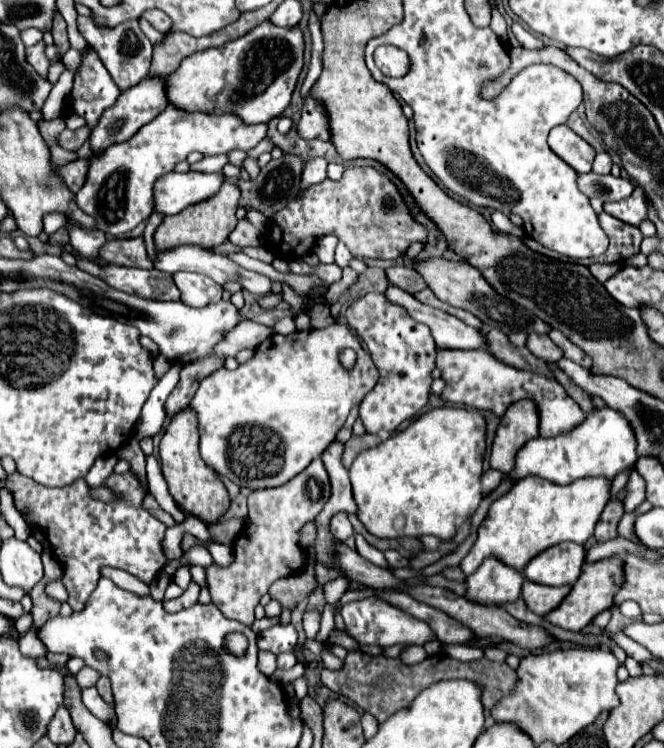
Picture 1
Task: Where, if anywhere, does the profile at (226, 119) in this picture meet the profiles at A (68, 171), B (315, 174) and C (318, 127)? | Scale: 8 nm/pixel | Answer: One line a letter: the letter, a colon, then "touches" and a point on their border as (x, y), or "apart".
A: touches (85, 176)
B: apart
C: apart

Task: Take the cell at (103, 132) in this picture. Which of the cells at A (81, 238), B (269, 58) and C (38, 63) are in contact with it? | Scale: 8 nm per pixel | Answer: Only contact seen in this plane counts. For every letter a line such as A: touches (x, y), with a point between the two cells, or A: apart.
A: apart
B: touches (166, 92)
C: apart

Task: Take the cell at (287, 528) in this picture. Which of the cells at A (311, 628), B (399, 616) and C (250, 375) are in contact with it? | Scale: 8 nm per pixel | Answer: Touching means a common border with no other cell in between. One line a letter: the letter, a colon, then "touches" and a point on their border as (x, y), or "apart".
A: apart
B: apart
C: touches (288, 480)

